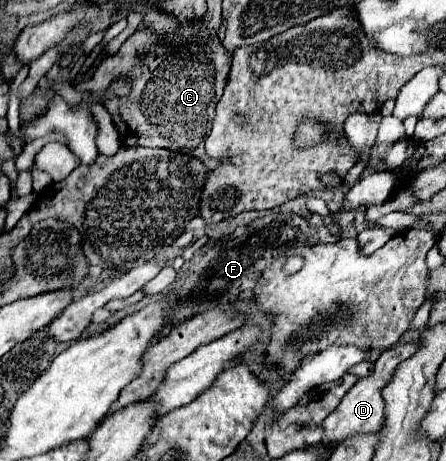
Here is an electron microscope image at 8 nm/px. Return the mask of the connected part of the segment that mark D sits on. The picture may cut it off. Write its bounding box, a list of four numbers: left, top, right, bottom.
[320,340,420,444]

